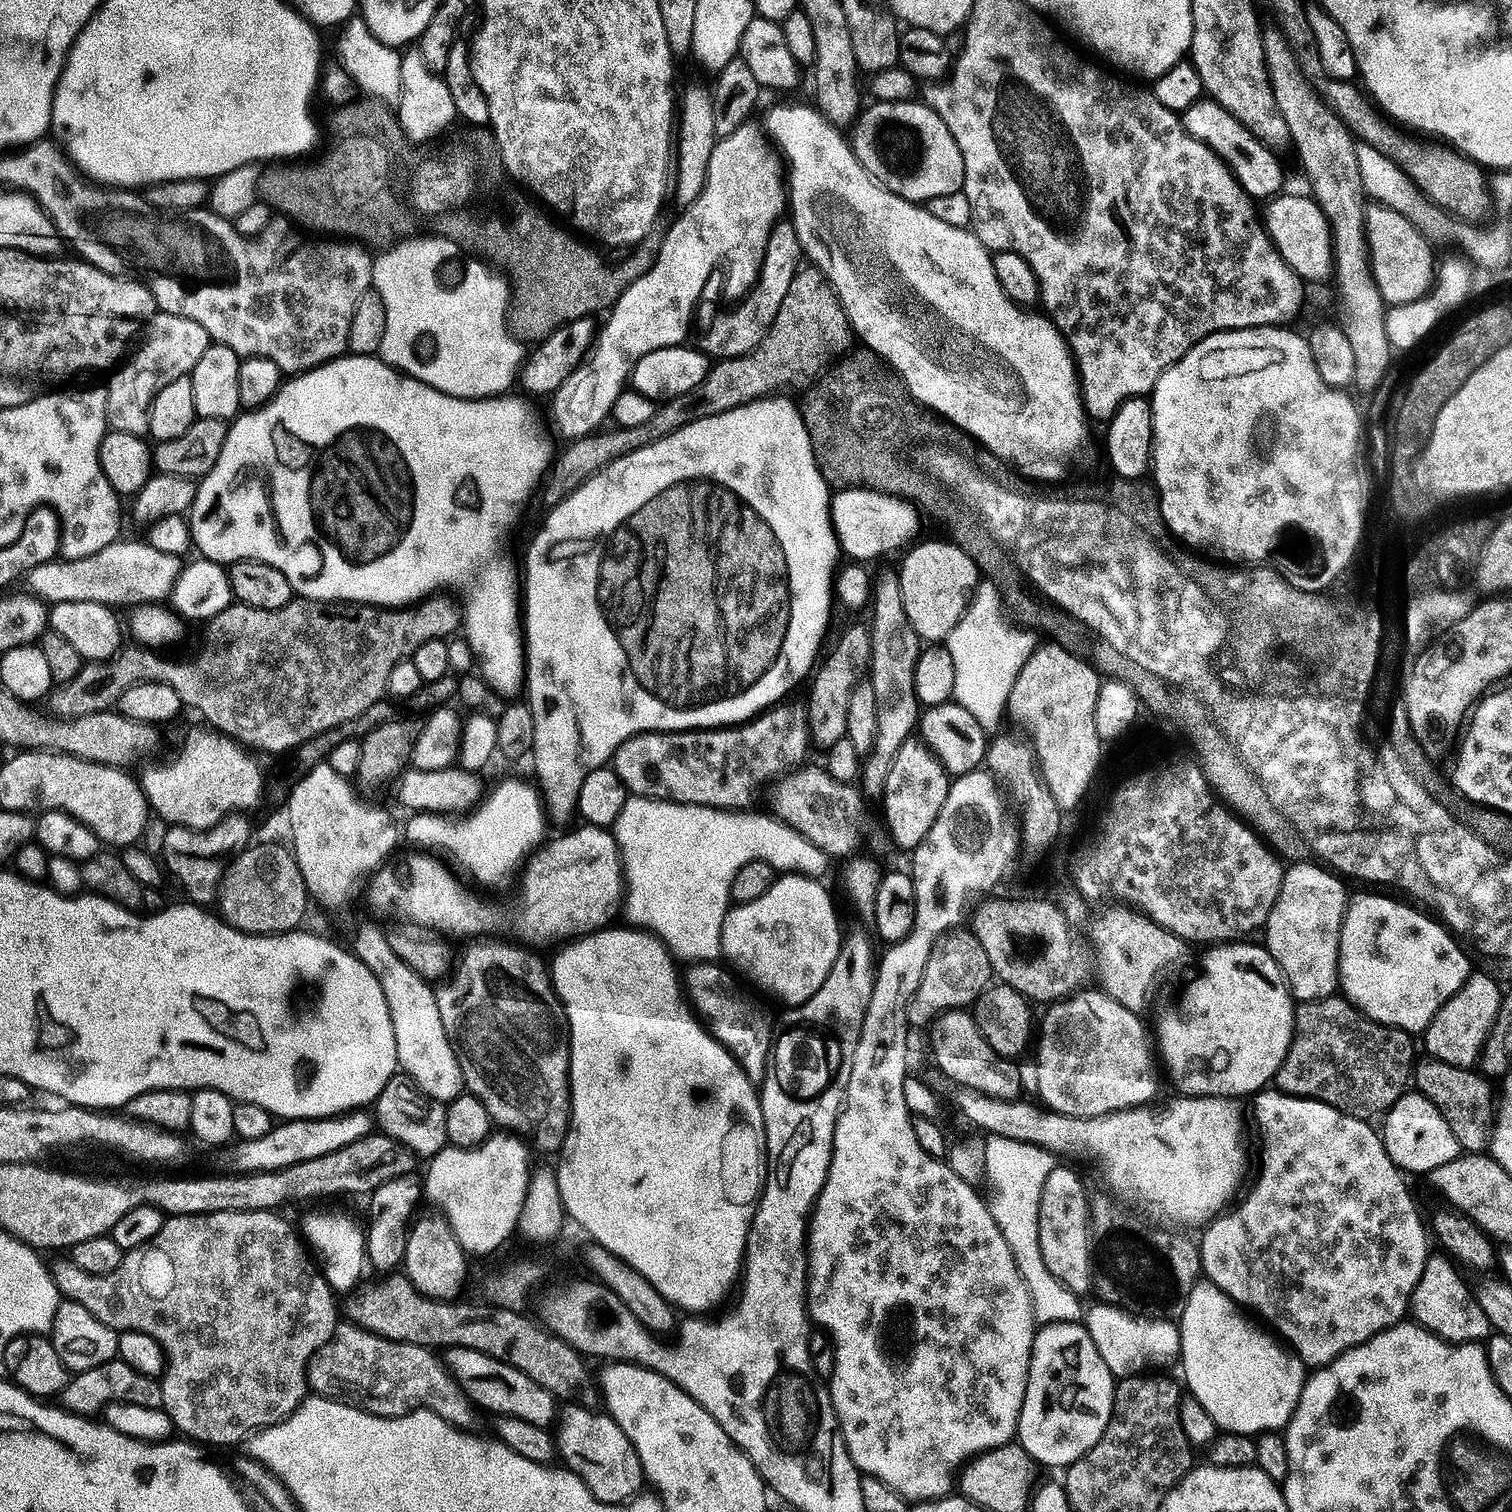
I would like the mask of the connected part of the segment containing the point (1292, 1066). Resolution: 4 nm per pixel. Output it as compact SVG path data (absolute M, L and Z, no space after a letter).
M1343 995L1300 1004L1292 1045L1274 1084L1287 1096L1317 1100L1369 1122L1383 1117L1409 1091L1417 1063L1413 1033L1374 1022Z

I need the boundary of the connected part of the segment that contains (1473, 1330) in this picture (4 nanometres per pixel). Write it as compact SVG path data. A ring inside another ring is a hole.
M1429 1255L1422 1282L1418 1282L1418 1290L1412 1295L1411 1319L1447 1344L1483 1345L1494 1332L1490 1318L1476 1301L1473 1285L1464 1281L1465 1273L1447 1255L1441 1255Z

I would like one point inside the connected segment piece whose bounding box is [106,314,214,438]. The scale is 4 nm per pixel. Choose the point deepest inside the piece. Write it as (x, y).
(170, 346)

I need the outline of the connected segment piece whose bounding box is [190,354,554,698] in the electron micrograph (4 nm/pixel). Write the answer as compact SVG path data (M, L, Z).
M348 354L348 355L345 355L345 356L344 356L344 357L343 357L343 358L341 358L341 359L339 359L339 360L332 360L332 361L331 361L331 362L329 362L329 364L323 364L323 365L322 365L322 366L321 366L321 368L315 368L315 369L314 369L314 371L312 371L312 372L303 372L303 373L302 373L302 375L300 375L300 376L293 376L293 377L291 377L291 379L289 379L289 380L288 380L288 381L287 381L287 382L284 382L284 383L281 383L281 385L280 385L280 388L279 388L279 389L278 389L278 390L277 390L277 392L276 392L276 396L275 396L275 397L273 397L273 399L272 399L272 400L270 400L270 401L269 401L269 403L268 403L268 404L265 404L265 405L264 405L264 407L262 407L262 408L257 408L257 409L256 409L256 411L245 411L245 412L244 412L244 413L243 413L243 415L241 415L241 416L240 416L240 417L239 417L239 419L237 419L237 420L236 420L236 421L235 421L235 423L233 423L233 424L232 424L232 425L231 425L231 427L229 427L229 430L228 430L228 437L227 437L227 438L226 438L226 444L225 444L225 446L223 446L223 447L222 447L222 454L221 454L221 457L220 457L220 458L218 458L218 462L217 462L217 465L216 465L216 466L214 466L214 468L213 468L213 470L212 470L212 472L211 472L211 473L209 473L209 475L208 475L208 476L206 476L206 477L204 477L204 478L203 478L203 479L201 479L201 480L200 480L200 481L199 481L199 484L198 484L198 485L199 485L199 488L198 488L198 490L197 490L197 500L196 500L196 501L195 501L195 502L194 502L194 504L193 504L193 506L192 506L192 508L191 508L191 511L190 511L190 527L191 527L191 530L192 530L192 543L193 543L193 545L194 545L194 548L195 548L195 551L196 551L196 552L197 552L197 553L199 553L199 555L200 555L200 556L201 556L201 557L203 557L203 559L206 559L206 560L212 560L212 561L213 561L213 562L214 562L214 563L216 563L216 564L220 564L220 565L223 565L223 566L231 566L231 565L234 565L234 564L239 564L239 563L240 563L240 561L242 561L242 560L255 560L255 561L256 561L256 563L258 563L258 564L269 564L269 565L270 565L270 566L274 566L274 570L282 570L282 574L286 574L286 578L287 578L287 579L288 579L288 581L289 581L289 582L290 582L290 586L291 586L291 587L292 587L292 591L293 591L293 593L295 593L295 595L296 595L296 596L297 596L297 597L300 597L300 598L303 598L303 599L305 599L305 600L322 600L322 601L324 601L324 603L325 603L325 604L334 604L334 603L337 603L337 604L371 604L371 605L372 605L372 607L373 607L373 608L406 608L406 607L409 607L409 606L411 606L411 605L413 605L413 604L419 604L419 603L420 603L420 601L421 601L421 600L426 600L426 599L428 599L428 597L429 597L429 596L434 596L434 595L437 595L437 594L440 594L440 593L443 593L443 592L444 592L444 591L445 591L445 590L452 590L452 589L448 589L448 588L461 588L461 590L462 590L462 591L464 591L464 600L463 600L463 599L462 599L462 632L463 632L463 635L465 635L465 634L466 634L466 635L468 635L468 644L469 644L469 646L470 646L470 647L472 647L472 652L473 652L473 654L474 654L474 655L476 655L476 656L477 656L477 658L478 658L478 659L480 659L480 670L478 670L478 672L479 672L479 675L480 675L480 676L481 676L481 677L482 677L482 679L483 679L483 681L484 681L484 683L485 683L485 684L486 684L486 685L488 685L488 686L489 686L489 687L490 687L490 688L491 688L491 689L492 689L492 690L493 690L493 691L495 691L495 692L496 692L496 693L497 693L497 695L499 695L499 696L500 696L500 697L503 697L503 698L516 698L516 697L519 697L519 696L516 696L516 695L518 695L518 694L519 694L519 692L520 692L520 695L521 695L521 693L523 693L523 692L524 692L524 691L525 691L525 688L526 688L526 653L525 653L525 650L524 650L524 638L523 638L523 635L522 635L522 576L521 576L521 573L520 573L520 572L519 572L519 571L518 571L518 564L517 564L517 561L516 561L516 564L515 564L515 562L514 562L514 561L512 561L512 560L511 560L511 558L510 558L510 557L508 557L508 556L500 556L500 543L502 543L502 542L503 542L503 540L504 540L504 539L506 539L506 538L507 538L507 536L508 536L508 531L510 531L510 530L511 530L511 528L512 528L512 527L514 527L514 526L515 526L515 524L516 524L516 523L518 523L518 522L519 522L519 520L520 520L520 515L522 515L522 514L523 514L523 512L524 512L524 503L526 503L526 502L527 502L527 500L528 500L528 499L530 499L530 498L531 498L531 496L532 496L532 491L534 491L534 490L535 490L535 488L536 488L536 487L538 487L538 486L539 486L539 484L540 484L540 487L541 487L541 485L543 485L543 484L544 484L544 483L545 483L545 480L546 480L546 477L547 477L547 475L548 475L548 473L549 473L549 471L550 471L550 469L551 469L551 467L552 467L552 465L553 465L553 463L554 463L554 451L553 451L553 452L552 452L552 444L551 444L551 442L550 442L550 441L548 441L548 440L547 440L547 438L546 438L546 437L544 437L544 432L543 432L543 430L542 430L542 429L540 429L540 428L539 428L539 426L538 426L538 425L536 425L536 424L532 424L532 412L531 412L531 410L530 410L530 409L528 409L528 404L527 404L527 402L528 402L528 403L529 403L529 401L528 401L528 400L527 400L527 399L524 399L524 400L519 400L519 398L518 398L518 397L516 397L516 394L505 394L505 395L503 395L503 396L501 396L501 397L499 397L499 398L489 398L489 399L486 399L486 400L459 400L459 399L458 399L458 398L454 398L454 397L453 397L453 396L447 396L447 395L446 395L446 394L442 394L442 393L441 393L441 392L439 392L439 391L438 391L438 390L434 390L434 389L433 389L433 388L431 388L431 387L430 387L430 386L426 386L426 385L425 385L425 384L423 384L423 383L422 383L422 382L418 382L418 381L417 381L417 380L414 380L414 379L412 379L412 377L410 377L410 376L406 376L406 375L404 375L404 373L402 373L402 372L397 372L397 371L396 371L396 369L395 369L395 368L392 368L392 367L391 367L391 366L389 366L389 364L386 364L386 363L384 363L384 361L383 361L383 360L381 360L381 359L379 359L379 358L373 358L373 357L371 357L371 356L356 356L356 355L353 355L353 354Z

